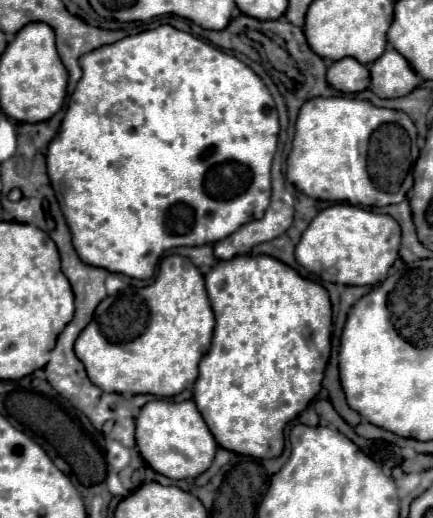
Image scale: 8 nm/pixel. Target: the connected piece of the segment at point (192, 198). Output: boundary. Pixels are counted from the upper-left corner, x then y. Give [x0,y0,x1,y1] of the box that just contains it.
[46,24,280,280]

